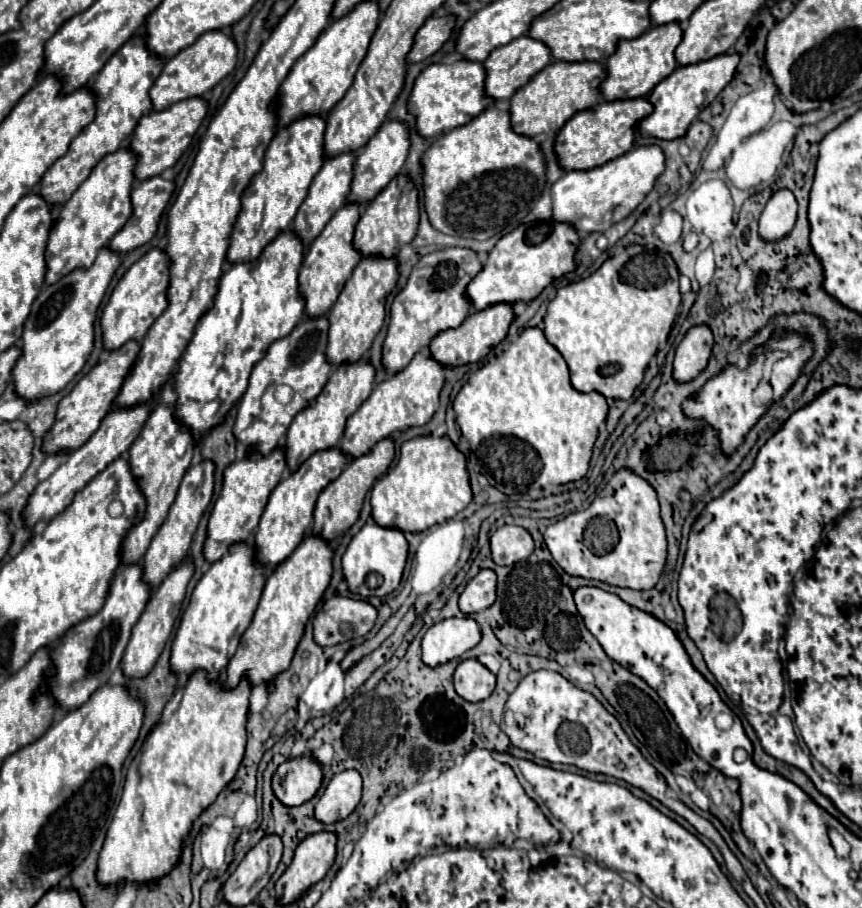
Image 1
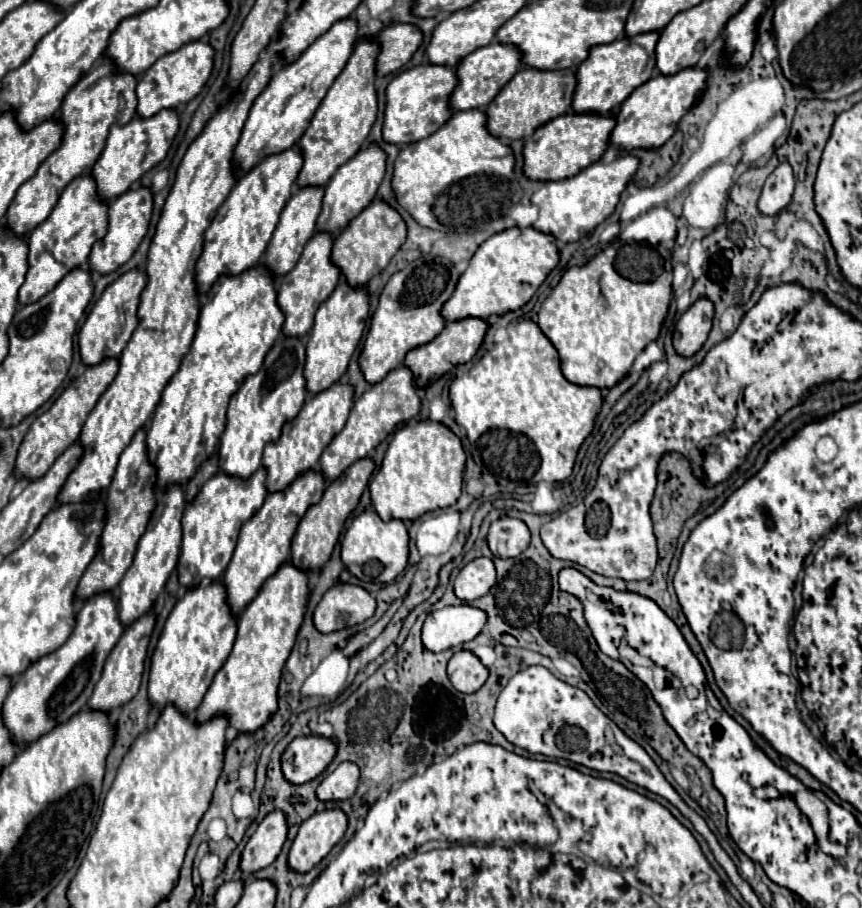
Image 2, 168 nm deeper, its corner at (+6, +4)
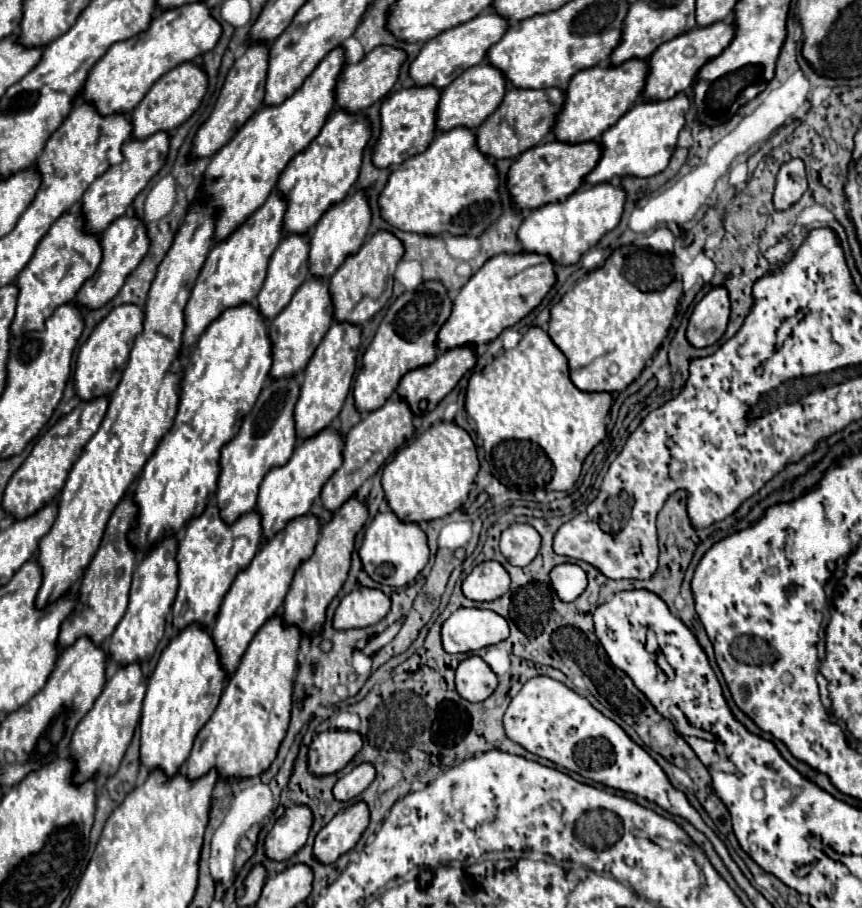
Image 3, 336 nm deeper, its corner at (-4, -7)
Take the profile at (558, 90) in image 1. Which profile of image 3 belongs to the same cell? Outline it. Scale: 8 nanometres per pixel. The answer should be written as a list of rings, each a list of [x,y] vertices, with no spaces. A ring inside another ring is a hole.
[[[509,88],[503,96],[503,102],[497,110],[475,130],[475,144],[481,154],[491,158],[517,158],[525,150],[539,144],[543,136],[547,136],[555,124],[555,116],[563,104],[563,90],[523,90]]]

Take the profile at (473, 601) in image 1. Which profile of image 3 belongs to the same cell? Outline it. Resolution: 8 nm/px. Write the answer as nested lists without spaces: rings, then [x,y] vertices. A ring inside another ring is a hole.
[[[495,560],[477,564],[473,572],[463,580],[463,594],[469,600],[477,600],[477,602],[497,600],[507,590],[509,590],[509,574]]]

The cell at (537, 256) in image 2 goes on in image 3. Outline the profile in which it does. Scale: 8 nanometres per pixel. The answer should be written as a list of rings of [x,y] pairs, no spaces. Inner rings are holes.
[[[499,254],[483,264],[483,268],[471,276],[453,300],[449,320],[443,324],[437,336],[437,348],[449,350],[459,346],[479,346],[495,340],[505,328],[525,318],[555,284],[553,262],[541,254]]]

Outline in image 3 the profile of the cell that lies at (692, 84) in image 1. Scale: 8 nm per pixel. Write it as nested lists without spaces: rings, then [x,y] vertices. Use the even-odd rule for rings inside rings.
[[[677,94],[675,98],[659,102],[641,100],[633,104],[631,110],[617,120],[617,124],[603,132],[599,140],[601,158],[597,166],[585,176],[585,184],[603,184],[609,182],[611,176],[649,178],[663,172],[673,156],[677,134],[685,126],[685,112],[689,110],[689,106],[691,102],[685,94]]]

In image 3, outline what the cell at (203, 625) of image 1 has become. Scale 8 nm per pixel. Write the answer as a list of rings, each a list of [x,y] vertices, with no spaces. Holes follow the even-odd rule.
[[[197,624],[185,628],[163,650],[153,676],[147,684],[147,694],[141,710],[141,748],[139,762],[147,772],[161,770],[165,776],[175,776],[189,758],[197,732],[215,712],[227,672],[219,664],[219,654],[207,630]]]

